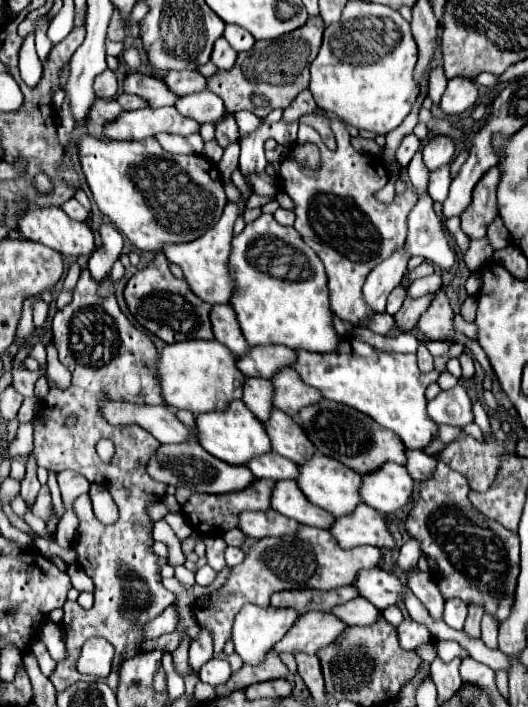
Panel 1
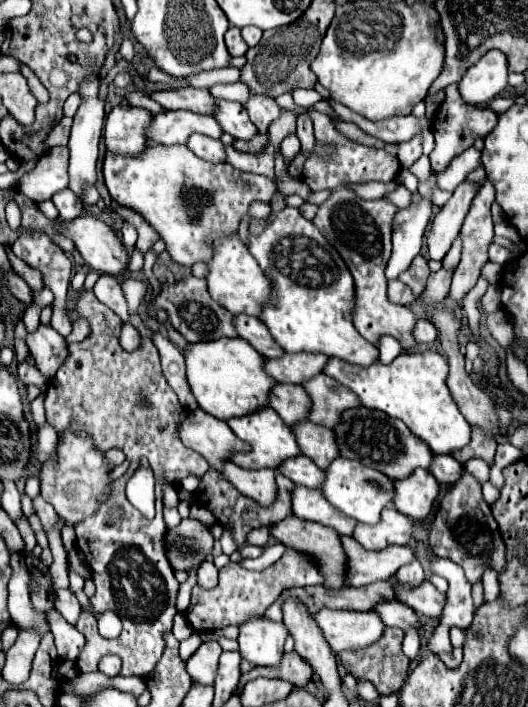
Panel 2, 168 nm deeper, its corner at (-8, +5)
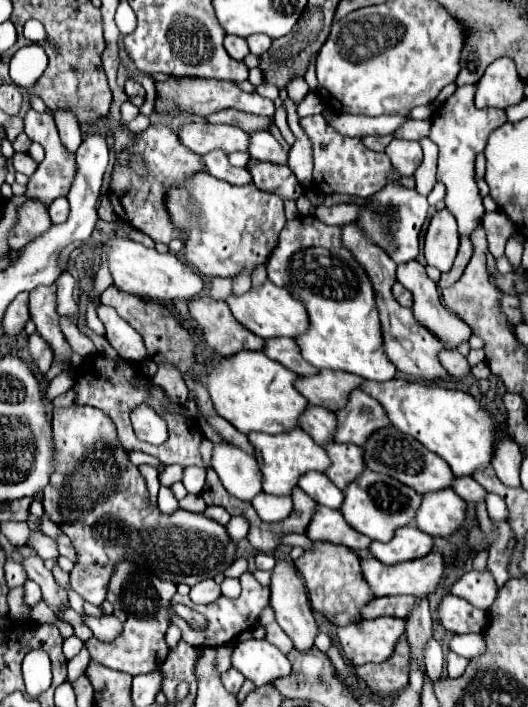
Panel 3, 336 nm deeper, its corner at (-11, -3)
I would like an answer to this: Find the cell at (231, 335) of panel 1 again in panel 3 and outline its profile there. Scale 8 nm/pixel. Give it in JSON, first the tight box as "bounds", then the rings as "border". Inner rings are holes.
{"bounds":[263,337,317,375],"border":[[[271,337],[265,339],[263,345],[263,353],[273,359],[279,361],[281,365],[285,365],[289,371],[297,373],[297,375],[313,375],[317,369],[307,365],[307,361],[299,355],[299,349],[295,347],[295,341],[289,337]]]}

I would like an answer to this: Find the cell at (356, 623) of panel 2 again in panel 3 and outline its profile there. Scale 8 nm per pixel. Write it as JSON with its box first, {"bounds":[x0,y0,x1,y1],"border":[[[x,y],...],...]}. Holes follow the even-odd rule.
{"bounds":[335,617,403,667],"border":[[[379,617],[335,627],[339,649],[353,667],[389,659],[403,633],[403,619],[395,617]]]}

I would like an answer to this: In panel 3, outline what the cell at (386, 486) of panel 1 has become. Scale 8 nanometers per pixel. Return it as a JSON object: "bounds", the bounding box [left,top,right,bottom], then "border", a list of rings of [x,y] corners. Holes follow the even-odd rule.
{"bounds":[415,489,467,537],"border":[[[451,489],[425,493],[417,509],[415,523],[421,531],[433,537],[445,537],[457,531],[467,515],[467,503]]]}

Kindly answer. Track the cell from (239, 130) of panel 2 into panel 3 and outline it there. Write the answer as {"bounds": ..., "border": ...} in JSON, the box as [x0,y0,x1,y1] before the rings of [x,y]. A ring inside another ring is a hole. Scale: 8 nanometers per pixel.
{"bounds":[249,131,287,163],"border":[[[269,131],[249,133],[249,155],[253,159],[267,159],[271,163],[287,163],[287,153]]]}

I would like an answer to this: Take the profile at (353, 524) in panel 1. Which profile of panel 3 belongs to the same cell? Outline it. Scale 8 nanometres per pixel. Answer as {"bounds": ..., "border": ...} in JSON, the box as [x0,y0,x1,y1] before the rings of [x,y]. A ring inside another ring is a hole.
{"bounds":[369,525,433,565],"border":[[[405,525],[395,531],[391,541],[387,543],[373,541],[369,545],[369,553],[381,563],[391,565],[391,563],[423,557],[431,551],[431,545],[433,545],[431,535],[419,531],[415,525]]]}

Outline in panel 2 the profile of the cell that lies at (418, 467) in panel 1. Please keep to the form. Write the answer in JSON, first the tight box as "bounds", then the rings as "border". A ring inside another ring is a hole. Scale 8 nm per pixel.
{"bounds":[430,455,464,485],"border":[[[434,455],[430,473],[442,483],[442,485],[452,485],[460,475],[464,473],[464,467],[458,465],[458,461],[452,455]]]}

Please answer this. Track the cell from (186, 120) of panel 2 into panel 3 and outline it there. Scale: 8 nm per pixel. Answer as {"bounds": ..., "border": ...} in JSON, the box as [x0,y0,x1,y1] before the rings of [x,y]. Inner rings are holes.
{"bounds":[177,123,247,155],"border":[[[185,123],[177,135],[187,149],[199,155],[205,155],[213,149],[223,149],[227,153],[247,151],[247,133],[233,125]]]}

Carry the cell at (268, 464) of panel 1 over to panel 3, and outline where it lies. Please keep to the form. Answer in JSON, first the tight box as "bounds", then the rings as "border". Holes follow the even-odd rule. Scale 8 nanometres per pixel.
{"bounds":[299,471,343,509],"border":[[[309,471],[307,475],[301,475],[299,487],[311,495],[317,503],[323,503],[325,507],[339,509],[339,503],[343,503],[343,493],[327,479],[325,473],[319,471]]]}

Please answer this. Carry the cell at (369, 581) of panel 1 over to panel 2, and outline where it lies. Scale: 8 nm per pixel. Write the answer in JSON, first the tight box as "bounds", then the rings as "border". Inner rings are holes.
{"bounds":[390,577,446,619],"border":[[[392,577],[390,583],[394,585],[396,599],[402,601],[402,603],[406,603],[408,607],[412,607],[416,613],[426,615],[430,619],[440,619],[442,617],[442,609],[444,609],[444,603],[446,603],[446,595],[440,593],[440,591],[436,591],[436,587],[430,581],[424,581],[416,589],[402,587],[396,577]]]}

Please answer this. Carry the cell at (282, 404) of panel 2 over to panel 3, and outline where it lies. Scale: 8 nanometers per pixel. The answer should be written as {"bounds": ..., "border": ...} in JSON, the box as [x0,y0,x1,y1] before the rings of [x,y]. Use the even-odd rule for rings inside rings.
{"bounds":[299,405,335,445],"border":[[[309,405],[303,415],[299,417],[299,427],[311,435],[311,439],[317,443],[317,445],[325,445],[331,441],[331,435],[333,435],[333,429],[335,429],[335,415],[331,411],[327,411],[325,407],[315,407],[315,405]]]}

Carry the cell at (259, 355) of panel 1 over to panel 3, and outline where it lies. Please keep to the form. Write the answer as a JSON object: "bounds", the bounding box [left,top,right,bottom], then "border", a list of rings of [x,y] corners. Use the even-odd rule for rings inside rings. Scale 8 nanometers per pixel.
{"bounds":[295,369,361,411],"border":[[[321,369],[315,375],[299,377],[295,381],[295,389],[311,403],[325,407],[329,411],[337,411],[345,405],[349,391],[357,389],[361,385],[359,375],[333,371],[333,369]]]}

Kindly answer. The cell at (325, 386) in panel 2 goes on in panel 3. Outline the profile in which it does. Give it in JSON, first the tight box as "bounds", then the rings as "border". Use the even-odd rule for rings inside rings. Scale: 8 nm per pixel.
{"bounds":[333,389,389,445],"border":[[[355,389],[349,393],[347,405],[343,411],[335,411],[337,427],[333,439],[339,443],[355,443],[363,445],[363,439],[371,435],[371,431],[385,427],[389,423],[379,401],[369,397],[367,393]]]}

